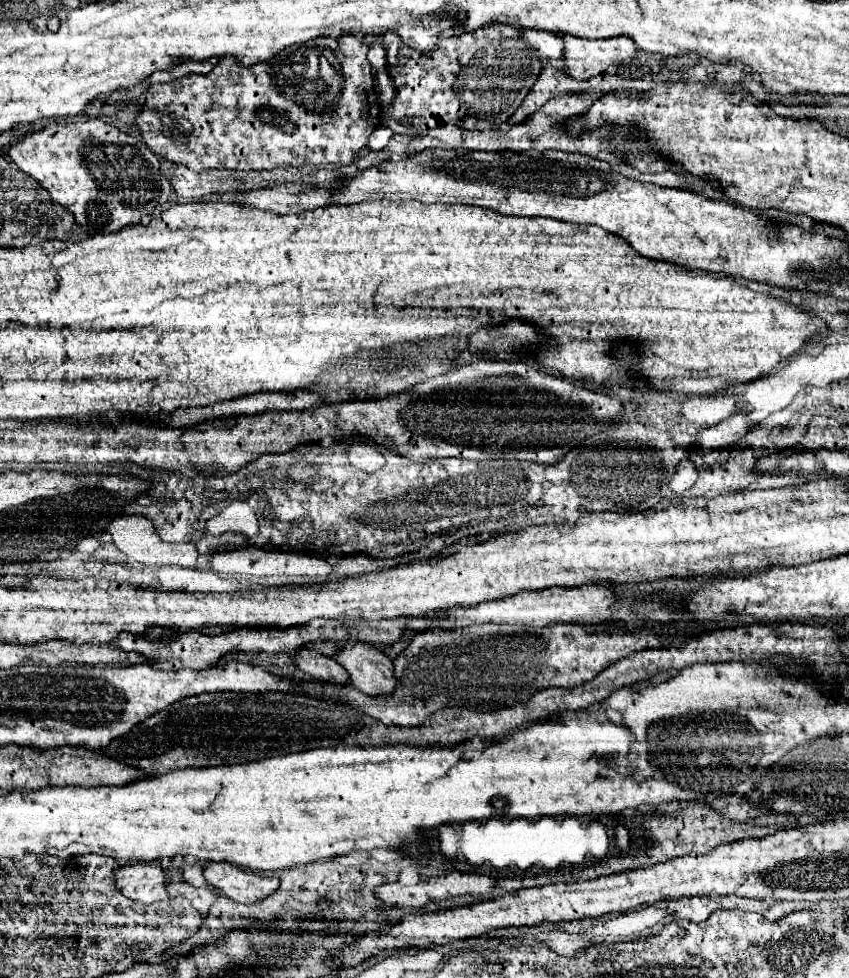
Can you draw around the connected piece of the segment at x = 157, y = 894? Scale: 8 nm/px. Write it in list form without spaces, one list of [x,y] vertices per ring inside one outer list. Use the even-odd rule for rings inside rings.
[[[160,861],[122,865],[114,875],[118,889],[132,901],[150,905],[168,899],[166,887],[170,881],[170,873],[162,869]]]

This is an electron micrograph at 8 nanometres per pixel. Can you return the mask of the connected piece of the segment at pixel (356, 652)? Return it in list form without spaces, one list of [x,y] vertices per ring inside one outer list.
[[[346,641],[334,657],[350,675],[350,683],[366,695],[392,693],[396,685],[392,661],[374,645]]]

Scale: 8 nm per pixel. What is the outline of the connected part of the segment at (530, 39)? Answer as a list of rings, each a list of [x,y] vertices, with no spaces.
[[[520,29],[520,35],[522,39],[534,47],[536,51],[540,51],[540,57],[554,57],[554,59],[560,59],[562,57],[562,41],[560,41],[560,35],[554,35],[554,33],[542,33],[542,31],[532,31],[532,29]]]

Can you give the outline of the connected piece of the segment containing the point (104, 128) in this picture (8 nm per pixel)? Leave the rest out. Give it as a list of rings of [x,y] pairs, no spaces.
[[[86,119],[76,123],[52,123],[44,129],[26,133],[8,149],[10,159],[26,175],[40,181],[54,201],[74,213],[76,221],[92,233],[112,233],[124,225],[138,223],[142,215],[152,215],[160,203],[160,163],[140,137],[128,135],[102,119]]]

